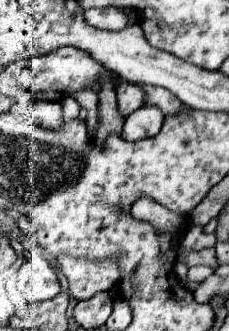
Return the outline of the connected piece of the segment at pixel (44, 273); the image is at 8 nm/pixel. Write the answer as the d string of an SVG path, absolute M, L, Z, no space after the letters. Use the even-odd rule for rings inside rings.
M30 255L18 271L18 291L28 303L42 303L60 293L58 279L46 259Z

